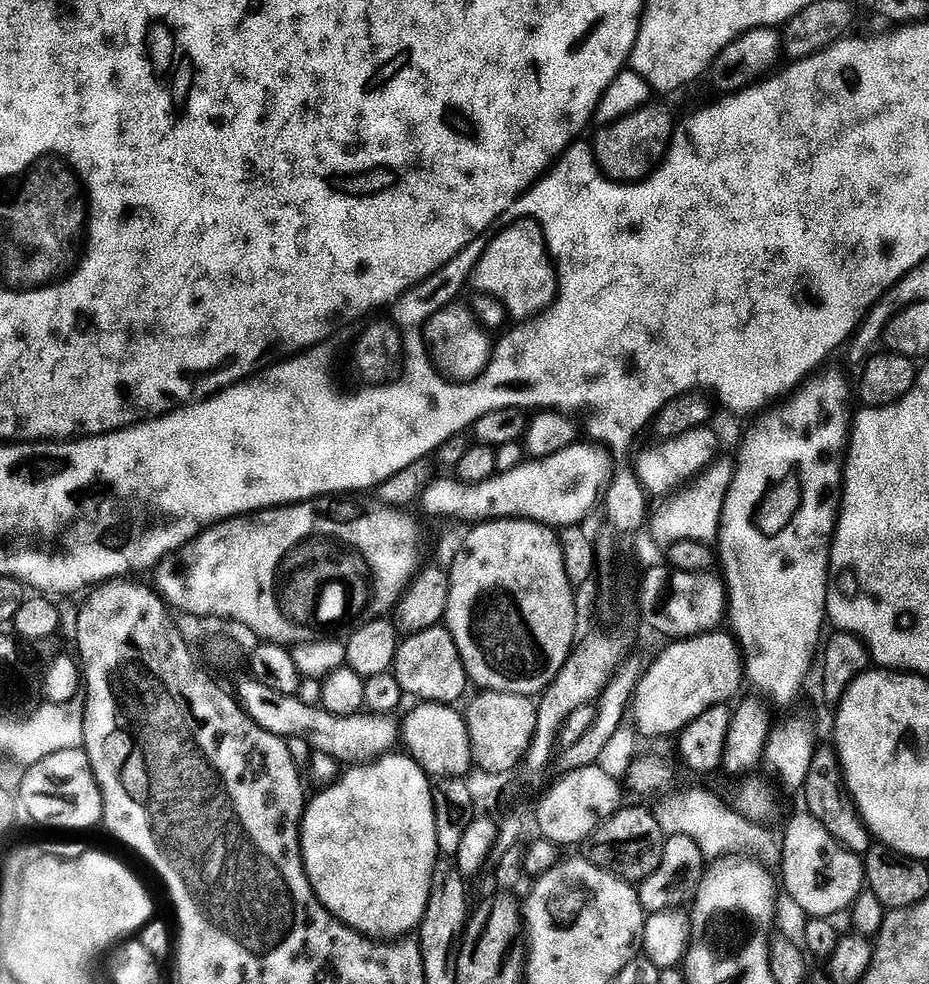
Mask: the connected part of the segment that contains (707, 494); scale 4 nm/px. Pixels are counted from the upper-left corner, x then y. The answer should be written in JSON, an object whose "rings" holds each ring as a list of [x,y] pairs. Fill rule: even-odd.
{"rings":[[[721,455],[713,461],[711,467],[703,472],[686,489],[677,493],[668,503],[668,508],[651,515],[648,533],[663,548],[680,540],[692,540],[700,543],[713,543],[720,533],[721,514],[725,506],[726,494],[733,484],[736,473],[736,461],[733,455]]]}

